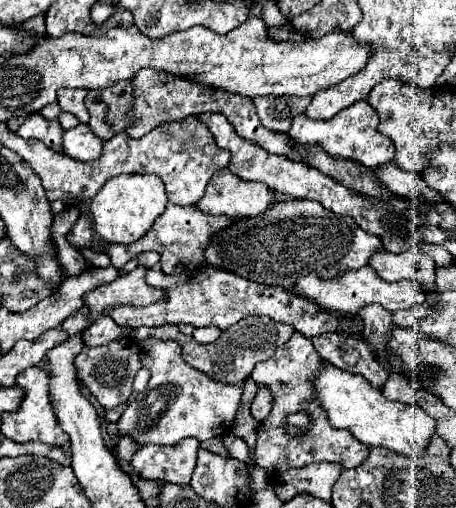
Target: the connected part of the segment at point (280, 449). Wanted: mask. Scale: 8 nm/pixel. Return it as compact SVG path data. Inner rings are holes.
M295 332L291 336L291 340L283 346L279 346L277 352L269 360L259 362L253 368L251 378L255 380L255 384L267 386L273 394L273 408L271 408L269 416L257 428L257 446L253 450L253 460L259 468L269 470L269 476L273 476L273 478L279 476L279 472L285 472L285 470L291 470L291 468L303 468L303 466L309 466L313 462L323 462L323 460L325 462L337 462L343 468L355 468L369 456L369 448L363 442L355 440L355 436L351 436L347 430L331 428L327 414L323 412L323 408L321 408L321 404L315 396L315 386L313 386L315 384L315 372L319 368L323 368L323 364L325 362L315 352L311 340L301 336L299 332Z

